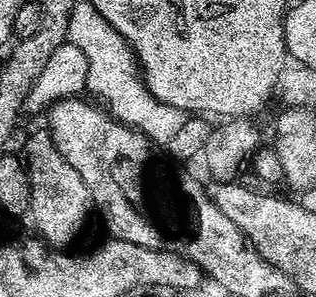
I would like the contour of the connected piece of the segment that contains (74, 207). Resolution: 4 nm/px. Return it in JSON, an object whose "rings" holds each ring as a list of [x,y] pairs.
{"rings":[[[31,134],[25,151],[25,161],[27,172],[31,176],[30,213],[35,214],[35,226],[39,229],[37,231],[38,237],[53,248],[70,247],[70,242],[77,241],[79,233],[86,228],[91,214],[93,218],[91,193],[85,184],[85,180],[81,180],[81,176],[69,165],[69,160],[65,160],[65,156],[61,156],[61,152],[57,152],[51,138],[37,138]]]}

